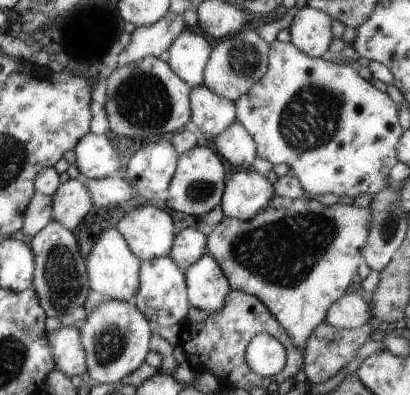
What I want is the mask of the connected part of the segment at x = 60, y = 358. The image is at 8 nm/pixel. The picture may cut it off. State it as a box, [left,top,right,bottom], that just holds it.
[46,326,86,379]

